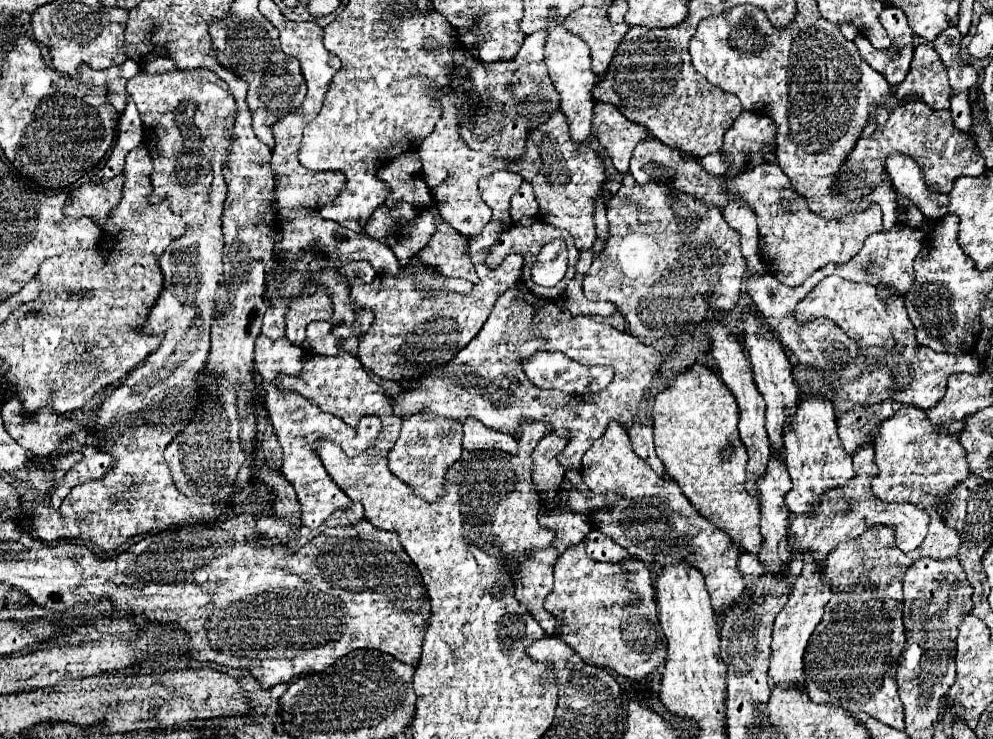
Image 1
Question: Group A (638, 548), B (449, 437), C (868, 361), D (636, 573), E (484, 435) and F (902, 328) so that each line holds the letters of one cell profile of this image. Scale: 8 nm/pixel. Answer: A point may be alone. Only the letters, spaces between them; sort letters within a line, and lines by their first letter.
A
B
C F
D
E

